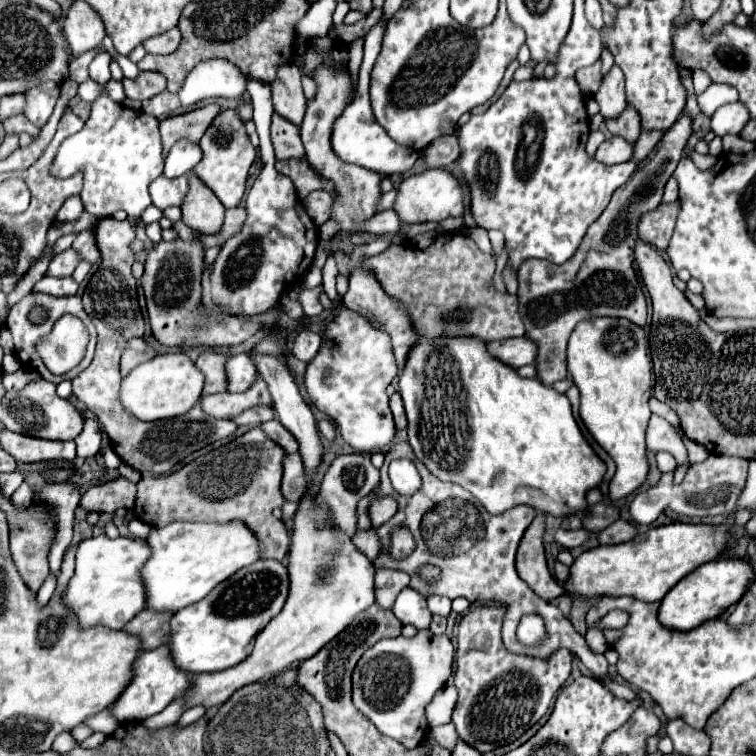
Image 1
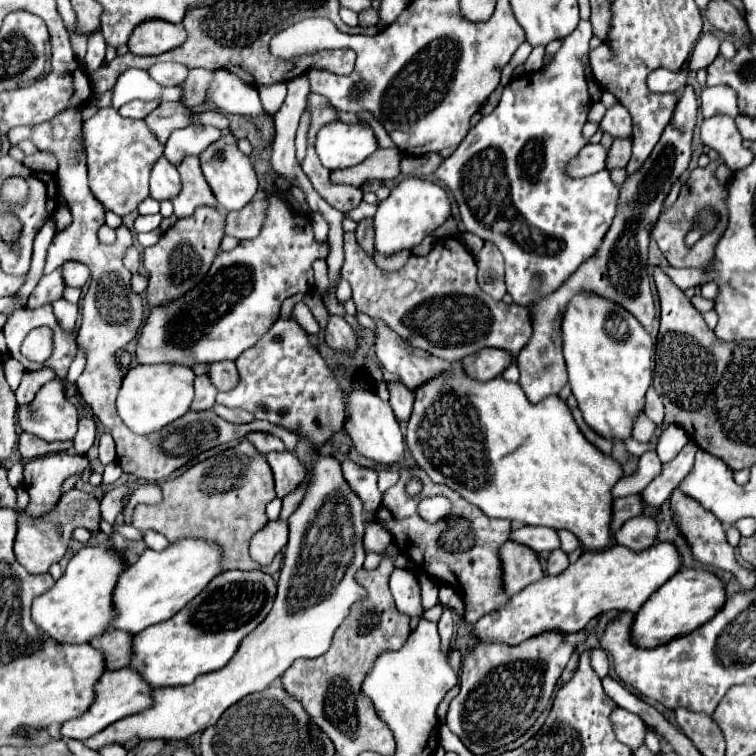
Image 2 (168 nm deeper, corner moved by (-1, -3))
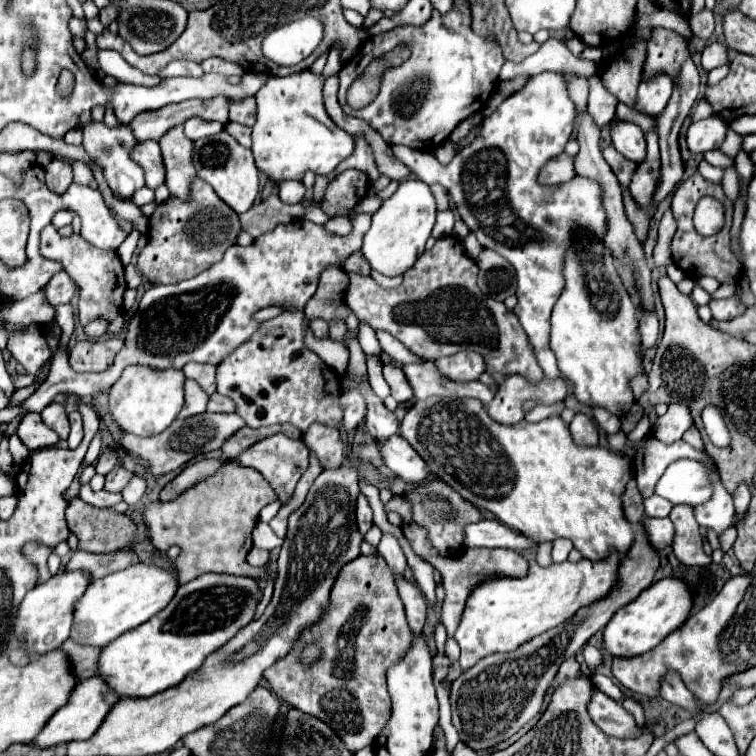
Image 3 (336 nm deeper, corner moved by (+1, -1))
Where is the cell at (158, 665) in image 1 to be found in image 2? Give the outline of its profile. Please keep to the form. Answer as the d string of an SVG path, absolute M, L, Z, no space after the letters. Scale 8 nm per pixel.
M123 667L119 671L105 671L101 675L101 679L95 683L95 701L93 705L81 715L75 717L67 723L61 725L61 735L65 739L77 739L77 741L85 741L87 737L99 733L101 729L105 729L107 725L127 717L127 715L135 715L145 711L147 707L151 707L151 687L129 667Z

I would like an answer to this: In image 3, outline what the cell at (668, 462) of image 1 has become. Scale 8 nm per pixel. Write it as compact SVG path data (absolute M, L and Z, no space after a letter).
M669 405L669 411L657 419L653 427L653 437L661 443L675 443L683 437L683 433L693 425L689 409L685 405Z

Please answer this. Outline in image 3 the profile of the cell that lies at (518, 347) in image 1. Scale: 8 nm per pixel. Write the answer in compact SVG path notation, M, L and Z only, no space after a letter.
M461 351L451 357L441 357L435 361L443 375L449 375L453 381L477 381L485 373L485 359L475 351Z

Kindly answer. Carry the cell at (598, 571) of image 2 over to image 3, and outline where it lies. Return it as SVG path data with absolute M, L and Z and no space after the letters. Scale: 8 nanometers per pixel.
M613 551L601 561L581 559L579 563L565 561L549 567L539 567L531 561L525 579L493 579L477 587L467 599L459 633L455 633L455 641L461 647L461 667L469 669L491 653L509 653L521 643L571 619L581 607L605 599L617 585L621 559L623 557Z

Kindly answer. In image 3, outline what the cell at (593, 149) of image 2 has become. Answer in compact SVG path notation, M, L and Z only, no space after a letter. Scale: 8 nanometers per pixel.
M561 153L541 169L541 183L557 185L573 179L575 175L575 157L569 153Z

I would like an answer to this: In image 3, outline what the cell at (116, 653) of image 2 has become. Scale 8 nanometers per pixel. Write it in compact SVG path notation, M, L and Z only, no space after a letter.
M67 639L61 649L71 657L73 669L77 679L89 679L99 673L99 647L89 647L89 645L79 645L73 639Z

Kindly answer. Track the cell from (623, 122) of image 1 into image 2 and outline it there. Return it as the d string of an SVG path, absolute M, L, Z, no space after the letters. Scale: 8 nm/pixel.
M613 139L613 145L607 153L607 169L611 171L615 167L625 167L629 159L631 159L631 141Z

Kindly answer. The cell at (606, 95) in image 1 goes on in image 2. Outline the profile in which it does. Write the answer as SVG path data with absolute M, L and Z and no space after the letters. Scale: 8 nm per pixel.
M617 103L613 105L603 121L601 121L601 127L603 131L607 131L611 137L619 137L619 139L629 139L633 135L633 123L631 123L631 115L627 113L627 109Z

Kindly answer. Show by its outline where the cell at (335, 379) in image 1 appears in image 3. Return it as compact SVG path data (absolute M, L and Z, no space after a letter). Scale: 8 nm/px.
M401 435L387 437L385 443L381 441L381 445L377 445L377 449L383 459L383 465L387 465L403 481L419 485L427 479L429 471L425 467L425 461Z

